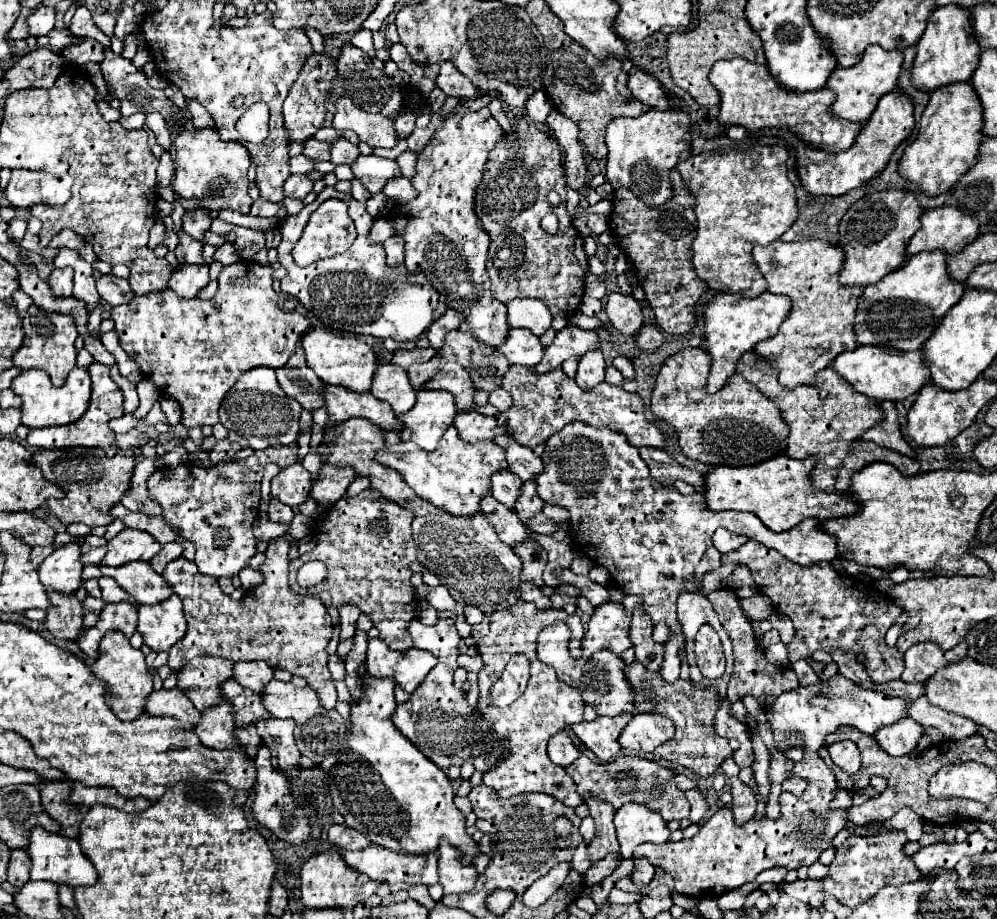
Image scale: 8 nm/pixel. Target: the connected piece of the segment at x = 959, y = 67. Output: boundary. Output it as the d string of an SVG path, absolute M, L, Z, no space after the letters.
M957 5L937 7L927 23L927 29L919 43L915 45L915 61L911 67L911 83L915 89L933 93L935 89L951 83L967 83L971 79L971 71L975 71L975 63L979 61L979 45L971 35L969 11Z

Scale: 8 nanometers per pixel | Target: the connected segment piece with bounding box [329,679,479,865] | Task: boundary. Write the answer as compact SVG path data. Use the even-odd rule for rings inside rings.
M367 679L367 699L363 703L351 703L353 735L345 749L339 753L337 763L329 769L329 791L333 805L345 817L345 823L363 833L371 843L393 849L405 855L425 855L439 849L439 841L447 839L461 851L461 863L471 865L479 855L479 843L465 829L465 815L453 805L453 787L449 777L429 761L409 739L399 735L393 727L391 715L397 707L393 697L391 679Z

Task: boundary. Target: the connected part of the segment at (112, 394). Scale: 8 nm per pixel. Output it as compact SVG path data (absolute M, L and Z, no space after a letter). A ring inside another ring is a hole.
M91 363L89 365L89 375L91 375L91 401L87 411L83 413L81 419L75 423L69 423L67 427L45 427L39 431L29 431L27 443L31 447L101 447L107 453L115 453L115 433L109 427L111 419L123 417L123 393L117 387L117 383L109 377L109 367L101 363Z

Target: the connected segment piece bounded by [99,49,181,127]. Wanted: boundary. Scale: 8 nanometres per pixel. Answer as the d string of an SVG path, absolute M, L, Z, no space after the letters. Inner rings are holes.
M105 49L105 59L99 63L101 67L101 73L105 75L105 81L109 85L109 91L111 91L111 97L113 99L119 99L121 107L121 115L123 117L129 117L137 111L143 111L143 113L151 113L151 111L159 111L165 119L173 121L177 127L181 127L179 119L175 117L175 105L167 99L167 95L163 93L163 89L153 89L149 83L147 83L147 77L143 71L139 71L129 59L121 57L121 55L115 55L111 49Z

